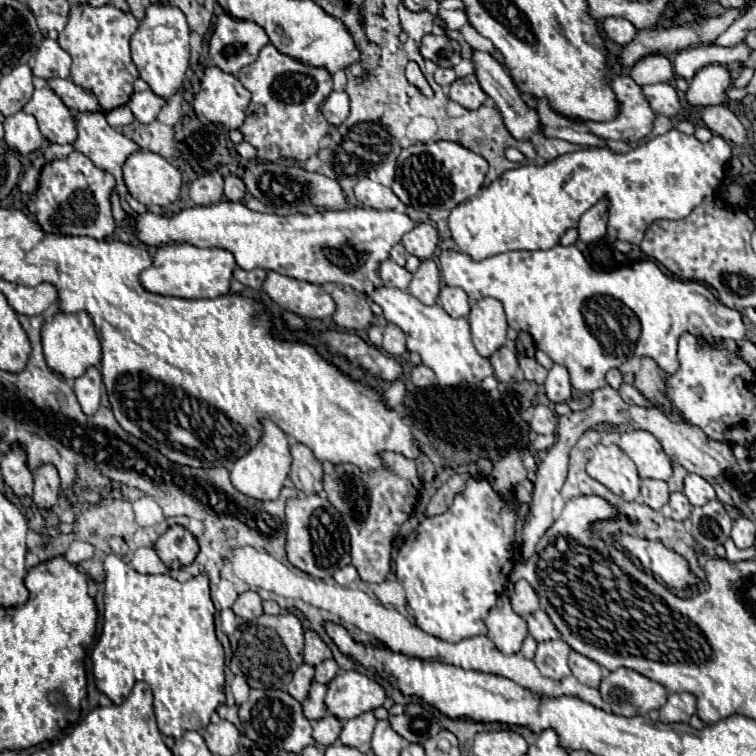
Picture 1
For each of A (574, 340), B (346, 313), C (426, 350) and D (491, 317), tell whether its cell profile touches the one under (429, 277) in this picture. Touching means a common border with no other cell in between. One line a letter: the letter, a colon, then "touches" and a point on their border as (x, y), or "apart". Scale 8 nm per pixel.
A: touches (439, 271)
B: apart
C: touches (419, 300)
D: apart

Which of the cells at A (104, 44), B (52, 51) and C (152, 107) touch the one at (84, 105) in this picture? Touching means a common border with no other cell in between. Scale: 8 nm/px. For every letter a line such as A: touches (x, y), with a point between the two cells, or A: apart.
A: touches (87, 90)
B: touches (57, 77)
C: apart

